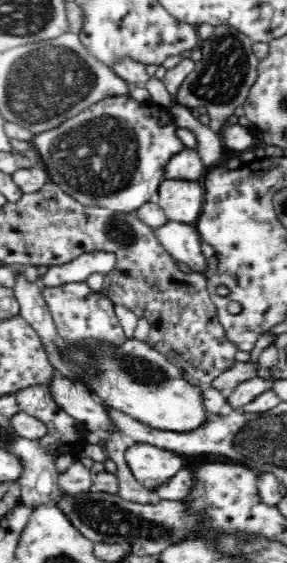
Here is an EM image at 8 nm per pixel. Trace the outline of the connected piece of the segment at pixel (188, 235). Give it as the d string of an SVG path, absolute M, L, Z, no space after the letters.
M169 220L164 226L152 228L152 232L159 244L167 254L174 257L175 261L187 263L195 273L210 276L208 259L201 251L202 242L195 225Z

